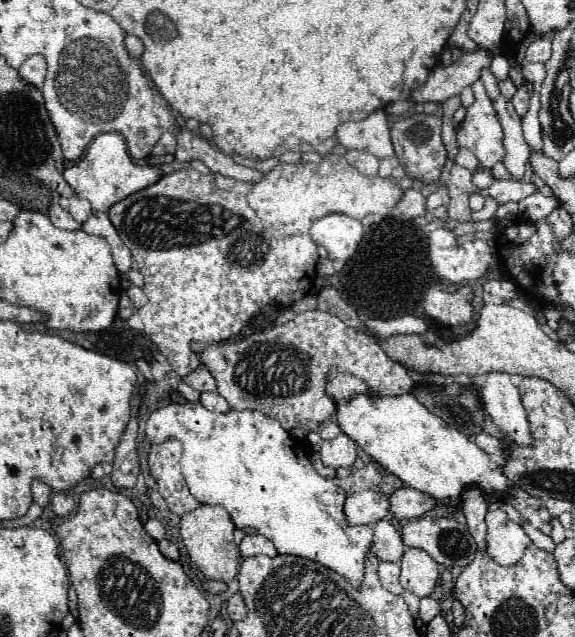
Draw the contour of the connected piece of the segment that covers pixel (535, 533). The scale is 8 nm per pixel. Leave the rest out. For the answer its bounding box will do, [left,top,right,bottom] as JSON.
[522,521,556,551]

